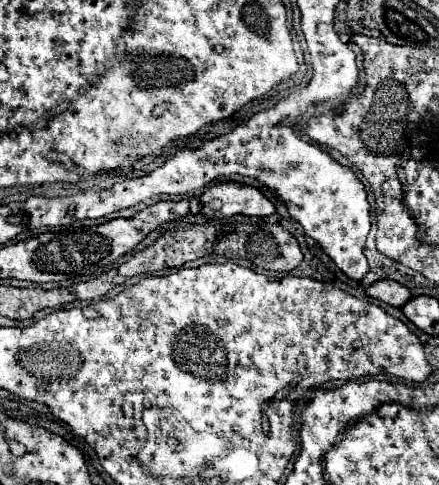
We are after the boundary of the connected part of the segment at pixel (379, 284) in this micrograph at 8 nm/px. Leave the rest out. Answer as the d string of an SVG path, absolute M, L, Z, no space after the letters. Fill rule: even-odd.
M376 281L366 289L366 295L392 307L402 307L410 299L410 291L396 281Z

